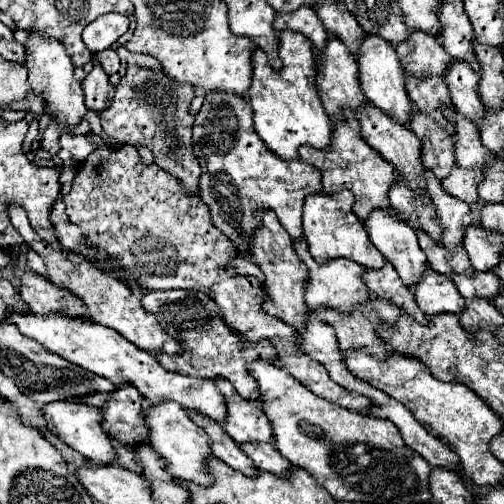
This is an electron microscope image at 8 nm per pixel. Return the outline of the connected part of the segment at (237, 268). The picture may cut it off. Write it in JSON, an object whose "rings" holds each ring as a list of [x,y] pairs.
{"rings":[[[237,256],[237,258],[233,258],[229,264],[227,264],[227,268],[225,268],[227,272],[229,272],[229,276],[255,276],[257,280],[265,280],[265,276],[263,276],[263,272],[257,268],[257,264],[253,264],[251,260],[247,260],[247,258],[243,258],[243,256]]]}

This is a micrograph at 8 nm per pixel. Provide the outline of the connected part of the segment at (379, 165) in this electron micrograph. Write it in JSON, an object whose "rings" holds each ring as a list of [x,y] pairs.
{"rings":[[[343,112],[343,114],[345,114],[345,120],[335,122],[333,148],[315,150],[311,146],[301,146],[299,154],[301,154],[303,162],[313,164],[323,174],[323,192],[325,194],[335,194],[339,190],[351,190],[355,194],[357,202],[353,206],[353,212],[357,214],[357,218],[361,222],[365,222],[373,210],[391,208],[387,194],[389,194],[389,188],[397,180],[397,172],[387,160],[381,158],[379,152],[375,152],[373,148],[369,148],[369,144],[365,144],[365,140],[361,140],[361,132],[359,132],[355,114],[353,112]]]}

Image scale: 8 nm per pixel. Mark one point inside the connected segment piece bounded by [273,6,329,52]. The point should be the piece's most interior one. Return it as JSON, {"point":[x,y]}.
{"point":[304,20]}

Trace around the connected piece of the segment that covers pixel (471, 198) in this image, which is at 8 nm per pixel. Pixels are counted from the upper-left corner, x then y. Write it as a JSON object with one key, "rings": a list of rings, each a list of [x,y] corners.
{"rings":[[[455,166],[453,172],[443,180],[443,188],[455,198],[467,204],[475,204],[479,200],[477,186],[481,184],[481,180],[483,180],[483,170],[467,170],[467,168]]]}

